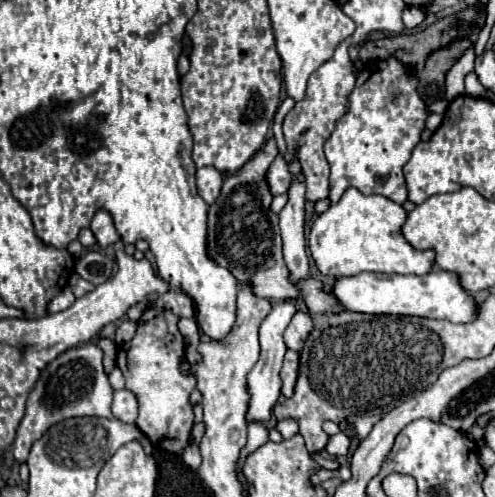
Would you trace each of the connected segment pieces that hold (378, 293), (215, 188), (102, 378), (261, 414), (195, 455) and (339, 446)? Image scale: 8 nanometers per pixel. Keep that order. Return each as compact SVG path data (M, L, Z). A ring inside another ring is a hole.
M431 270L423 276L399 276L399 274L377 274L361 272L355 276L341 276L333 282L331 294L337 298L343 310L363 314L399 314L419 316L449 322L471 322L475 314L475 302L465 292L455 274L445 270Z
M203 166L197 170L197 190L201 194L201 198L207 202L207 204L213 204L219 190L221 190L221 184L223 184L223 176L217 168L213 166Z
M81 344L59 354L49 366L41 372L35 388L29 394L25 416L17 428L17 438L13 444L13 456L17 462L25 462L31 446L39 440L53 424L73 418L73 416L99 416L115 420L111 414L111 394L113 388L103 372L103 352L95 344Z
M283 300L283 302L275 302L271 306L271 312L265 316L265 320L261 322L259 328L259 342L261 342L261 356L259 362L253 366L253 370L247 376L247 384L249 384L249 394L251 394L251 402L249 402L249 412L247 412L247 420L269 420L271 416L271 408L275 406L279 394L281 394L281 378L279 378L279 370L283 364L283 356L287 352L287 346L283 342L283 332L289 324L289 320L293 318L293 314L297 312L295 304L291 300Z
M189 444L187 446L187 450L183 452L183 462L187 464L187 466L191 466L193 470L197 470L199 466L201 466L201 452L199 452L199 446L193 446L193 444Z
M343 432L331 436L329 442L327 442L327 446L325 446L325 452L327 452L329 456L333 456L333 458L345 456L347 450L349 450L349 438L347 438Z

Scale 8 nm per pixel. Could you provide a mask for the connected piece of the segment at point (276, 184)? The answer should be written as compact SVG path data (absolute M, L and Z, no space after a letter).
M277 156L277 162L269 168L269 186L273 186L273 194L285 194L293 182L293 174L285 164L283 156Z

